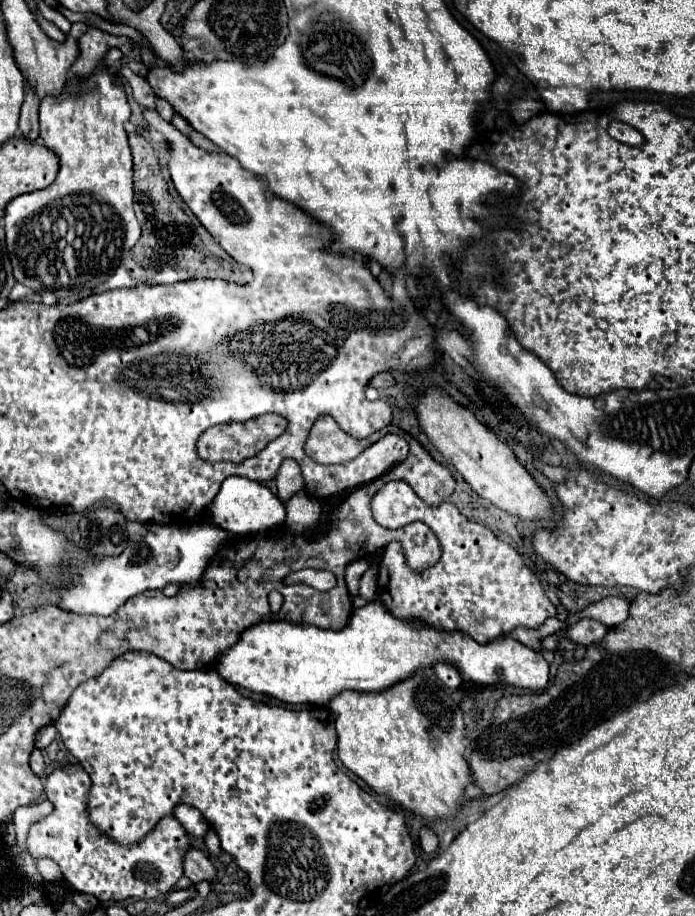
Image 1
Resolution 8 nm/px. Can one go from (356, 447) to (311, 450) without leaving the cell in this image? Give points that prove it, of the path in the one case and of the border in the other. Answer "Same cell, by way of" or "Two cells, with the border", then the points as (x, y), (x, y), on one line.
Same cell, by way of (336, 452), (314, 447)

